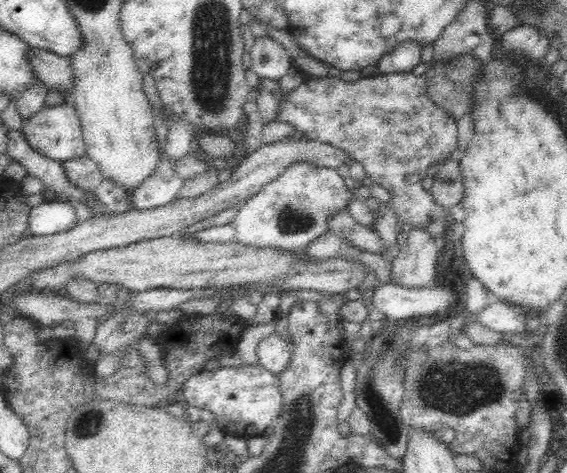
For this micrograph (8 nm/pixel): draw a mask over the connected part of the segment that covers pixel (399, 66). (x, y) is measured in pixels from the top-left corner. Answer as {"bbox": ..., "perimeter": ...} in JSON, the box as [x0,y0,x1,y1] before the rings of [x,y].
{"bbox":[376,41,423,74],"perimeter":[[[413,41],[393,46],[376,67],[384,74],[410,73],[415,66],[423,63],[421,49],[422,46]]]}

